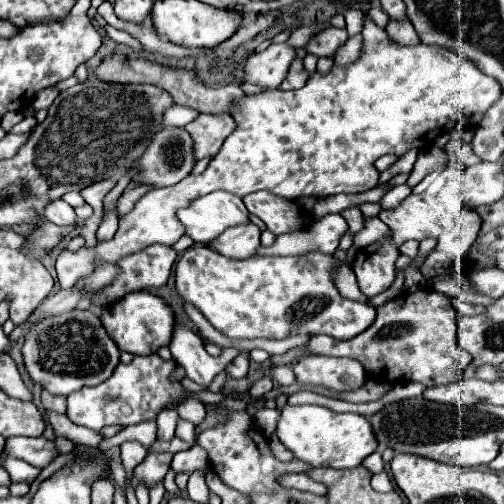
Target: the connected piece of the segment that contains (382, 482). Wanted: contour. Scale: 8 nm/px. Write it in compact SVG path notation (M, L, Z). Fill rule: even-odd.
M387 472L375 474L373 480L371 480L371 486L373 486L373 490L377 490L377 492L391 492L391 490L393 490L393 482L389 480Z

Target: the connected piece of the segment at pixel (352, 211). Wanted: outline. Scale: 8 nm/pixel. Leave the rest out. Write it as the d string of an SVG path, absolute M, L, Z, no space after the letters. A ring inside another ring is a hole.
M353 206L353 208L347 208L347 210L343 210L341 212L341 216L347 220L347 224L349 224L349 230L355 234L357 232L357 228L363 228L363 214L361 214L361 210L359 210L359 206Z

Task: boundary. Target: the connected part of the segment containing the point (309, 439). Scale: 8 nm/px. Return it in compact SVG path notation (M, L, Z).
M303 404L289 406L281 410L281 418L277 422L277 438L285 444L287 450L293 452L297 460L303 460L311 466L327 466L327 468L355 468L363 462L365 456L377 450L377 440L371 432L371 424L365 416L353 412L333 412L325 406Z

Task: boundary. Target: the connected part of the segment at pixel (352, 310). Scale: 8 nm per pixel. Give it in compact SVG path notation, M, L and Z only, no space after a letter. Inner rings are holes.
M195 244L175 264L179 294L195 304L205 318L229 338L281 340L297 334L327 334L349 340L361 334L373 320L375 308L347 300L331 286L339 260L319 250L301 256L261 256L231 260Z

